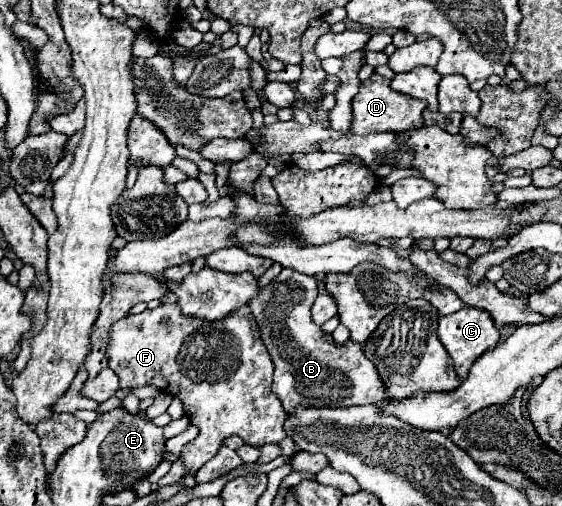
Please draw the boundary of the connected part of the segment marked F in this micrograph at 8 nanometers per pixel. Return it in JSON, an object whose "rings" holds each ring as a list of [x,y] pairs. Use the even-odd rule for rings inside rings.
{"rings":[[[160,304],[152,310],[144,310],[140,314],[126,316],[118,320],[112,328],[112,342],[108,344],[108,360],[110,368],[120,376],[120,388],[134,386],[156,386],[176,398],[182,400],[184,412],[194,426],[198,426],[200,434],[192,442],[184,444],[182,458],[186,466],[186,488],[196,486],[194,474],[212,460],[222,446],[226,436],[240,436],[244,442],[254,446],[264,446],[268,442],[282,442],[286,438],[284,422],[288,414],[276,394],[272,392],[272,372],[274,364],[268,354],[268,348],[260,336],[260,328],[256,318],[250,314],[250,308],[240,308],[232,318],[224,318],[224,322],[204,322],[202,318],[188,318],[180,314],[180,306],[176,304]]]}

